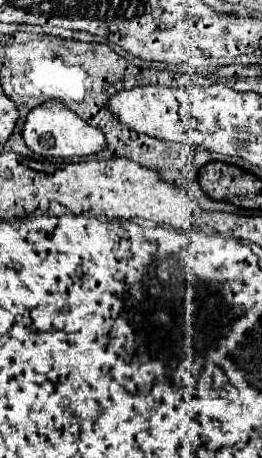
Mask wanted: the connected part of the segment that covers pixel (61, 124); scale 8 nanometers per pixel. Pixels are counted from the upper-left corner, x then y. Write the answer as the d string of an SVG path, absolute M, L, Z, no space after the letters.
M42 104L34 110L30 110L30 114L26 116L24 128L22 128L22 138L34 154L54 156L54 158L90 156L90 154L98 154L100 150L106 148L104 134L98 128L86 124L80 116L76 116L62 104Z

